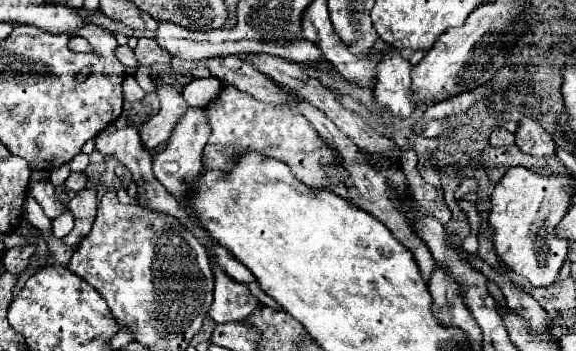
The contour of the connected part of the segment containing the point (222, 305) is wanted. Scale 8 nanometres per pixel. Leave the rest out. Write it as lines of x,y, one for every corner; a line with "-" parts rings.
213,266
213,272
215,272
215,300
209,310
213,322
225,324
247,318
253,312
253,308
259,306
259,300
249,294
245,284
233,282
217,266

